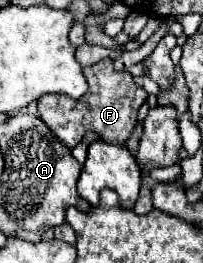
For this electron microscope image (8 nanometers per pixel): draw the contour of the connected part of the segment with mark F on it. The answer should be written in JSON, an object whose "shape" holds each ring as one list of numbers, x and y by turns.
{"shape":[[110,58,94,66,86,66,82,72,88,82,88,92,78,100,58,94,44,94,38,100,38,116,52,130,52,134,68,148,74,148,88,130,98,134,100,140,108,144,126,144,136,126,136,112,146,102,148,92,134,82,134,76,130,72,114,70]]}

